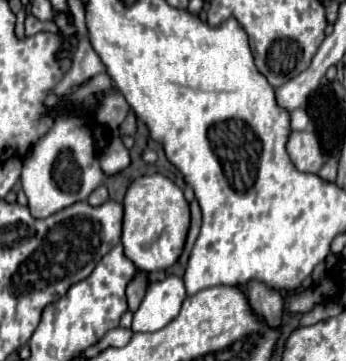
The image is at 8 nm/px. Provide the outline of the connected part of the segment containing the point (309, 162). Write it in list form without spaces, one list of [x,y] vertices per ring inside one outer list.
[[[293,131],[291,141],[287,143],[287,151],[299,171],[319,173],[325,163],[325,155],[315,131]]]

